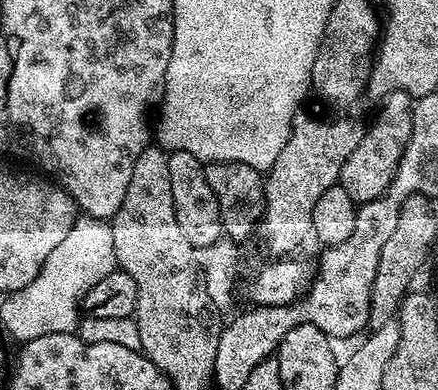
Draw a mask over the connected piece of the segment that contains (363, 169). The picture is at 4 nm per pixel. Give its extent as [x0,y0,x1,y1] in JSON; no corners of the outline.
[340,91,415,205]

